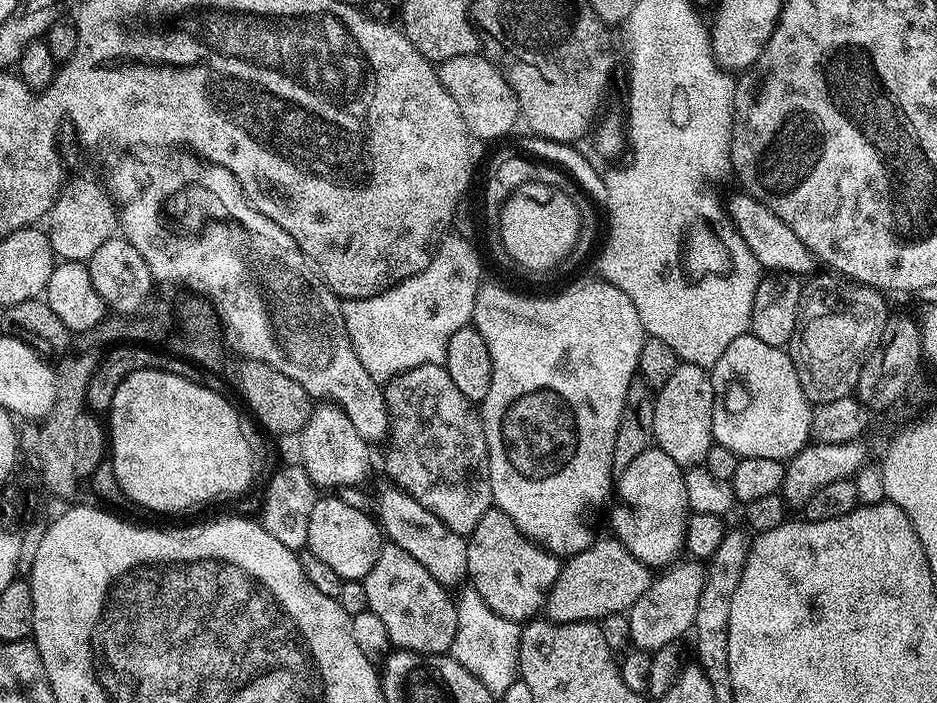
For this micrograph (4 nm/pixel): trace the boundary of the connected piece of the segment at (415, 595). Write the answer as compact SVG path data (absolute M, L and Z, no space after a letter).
M388 542L383 545L378 554L378 562L374 562L374 566L370 569L370 574L366 574L363 579L364 588L366 592L367 609L378 616L379 621L386 626L386 634L389 641L397 649L405 652L421 652L427 656L438 656L447 653L451 649L454 642L454 634L458 630L458 610L456 609L456 602L451 592L445 585L438 582L438 578L434 578L434 574L430 574L430 570L426 570L426 566L422 566L422 562L416 561L415 558L410 558L410 554L406 554L406 550L402 550L402 546Z

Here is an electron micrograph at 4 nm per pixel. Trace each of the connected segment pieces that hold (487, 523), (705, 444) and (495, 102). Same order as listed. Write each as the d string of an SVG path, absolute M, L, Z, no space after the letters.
M495 506L488 508L486 514L482 514L478 526L472 535L467 537L468 542L468 574L467 579L471 587L486 598L486 606L494 610L494 614L502 614L502 618L517 622L527 622L537 615L536 612L545 607L548 595L558 578L562 567L561 557L555 556L547 548L539 545L534 540L528 539L522 530L503 512Z
M681 361L654 398L654 439L657 447L683 468L701 465L713 437L713 382L709 369Z
M473 54L471 56L450 58L439 65L438 71L442 86L446 86L450 98L454 98L454 102L458 102L458 110L466 122L469 133L486 137L495 136L495 134L503 132L505 128L508 128L509 124L512 124L516 110L513 97L516 92L512 89L512 85L508 83L508 79L500 73L500 69L492 63L487 55Z

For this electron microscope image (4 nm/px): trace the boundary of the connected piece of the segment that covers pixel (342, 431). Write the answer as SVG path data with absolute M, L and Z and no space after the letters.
M322 404L314 411L307 426L299 433L301 463L314 485L322 490L338 490L341 486L360 486L372 464L371 445L361 438L353 422L335 405Z

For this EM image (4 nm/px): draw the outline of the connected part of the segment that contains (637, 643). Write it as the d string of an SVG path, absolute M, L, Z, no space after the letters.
M676 562L671 566L665 567L653 579L652 584L646 590L646 594L642 594L642 598L638 598L638 602L634 602L634 606L628 609L626 615L629 620L629 641L633 649L643 650L651 654L657 648L661 648L667 644L676 644L679 641L679 636L687 628L689 631L693 627L694 614L698 614L698 597L702 594L704 568L701 565L680 563Z

